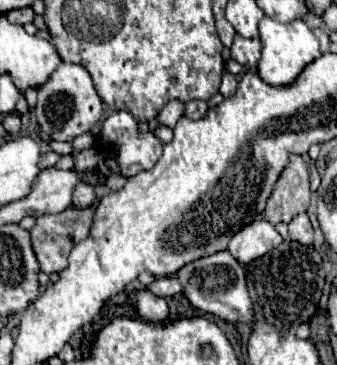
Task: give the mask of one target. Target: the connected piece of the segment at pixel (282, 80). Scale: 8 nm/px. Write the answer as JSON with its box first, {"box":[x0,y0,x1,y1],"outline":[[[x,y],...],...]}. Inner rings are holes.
{"box":[259,16,321,86],"outline":[[[265,16],[261,20],[261,36],[259,38],[263,42],[263,56],[261,56],[261,64],[259,64],[259,76],[269,86],[291,86],[299,78],[299,74],[311,62],[315,62],[321,56],[319,42],[303,20],[295,20],[293,24],[281,24],[281,22]]]}

